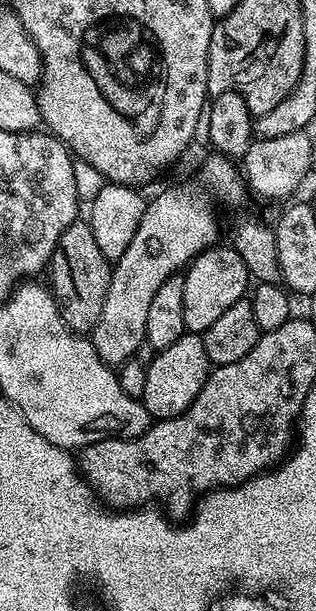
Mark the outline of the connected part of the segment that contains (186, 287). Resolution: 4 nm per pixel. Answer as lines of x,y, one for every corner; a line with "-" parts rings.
217,244
203,250
183,271
182,320
187,333
203,335
232,305
245,301
250,290
250,272
231,245

